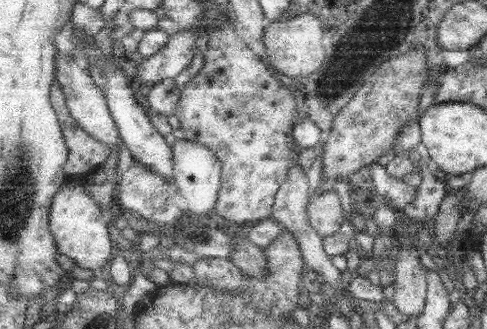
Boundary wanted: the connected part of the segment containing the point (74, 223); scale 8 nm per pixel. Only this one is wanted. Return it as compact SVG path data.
M85 184L63 187L55 196L51 211L51 230L56 235L60 253L73 259L83 269L96 274L110 261L110 252L116 252L116 242L110 238L110 225L100 204L86 192Z

